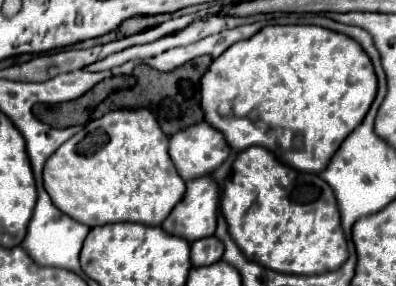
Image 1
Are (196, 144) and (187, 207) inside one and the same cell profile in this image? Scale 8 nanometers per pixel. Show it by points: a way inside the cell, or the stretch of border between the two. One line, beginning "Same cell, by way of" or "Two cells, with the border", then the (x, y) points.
Two cells, with the border (185, 181), (200, 179), (201, 177), (211, 175)

